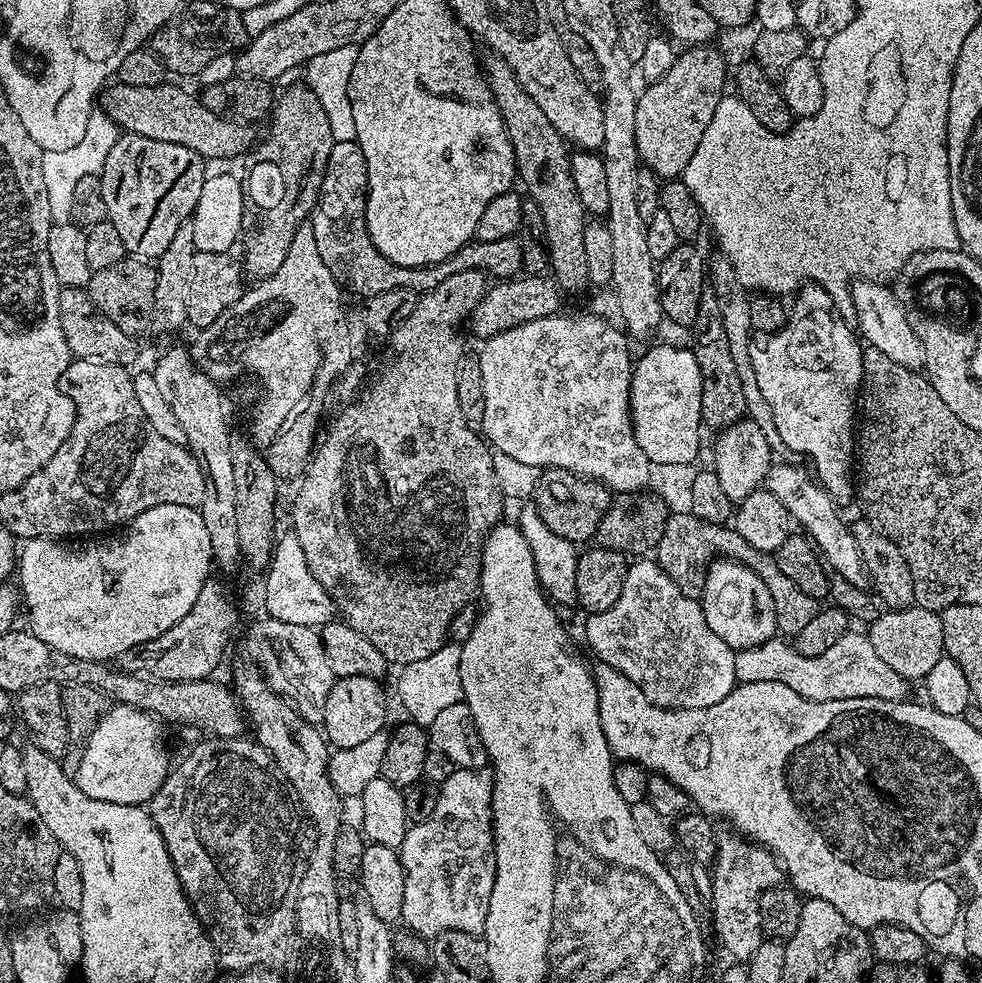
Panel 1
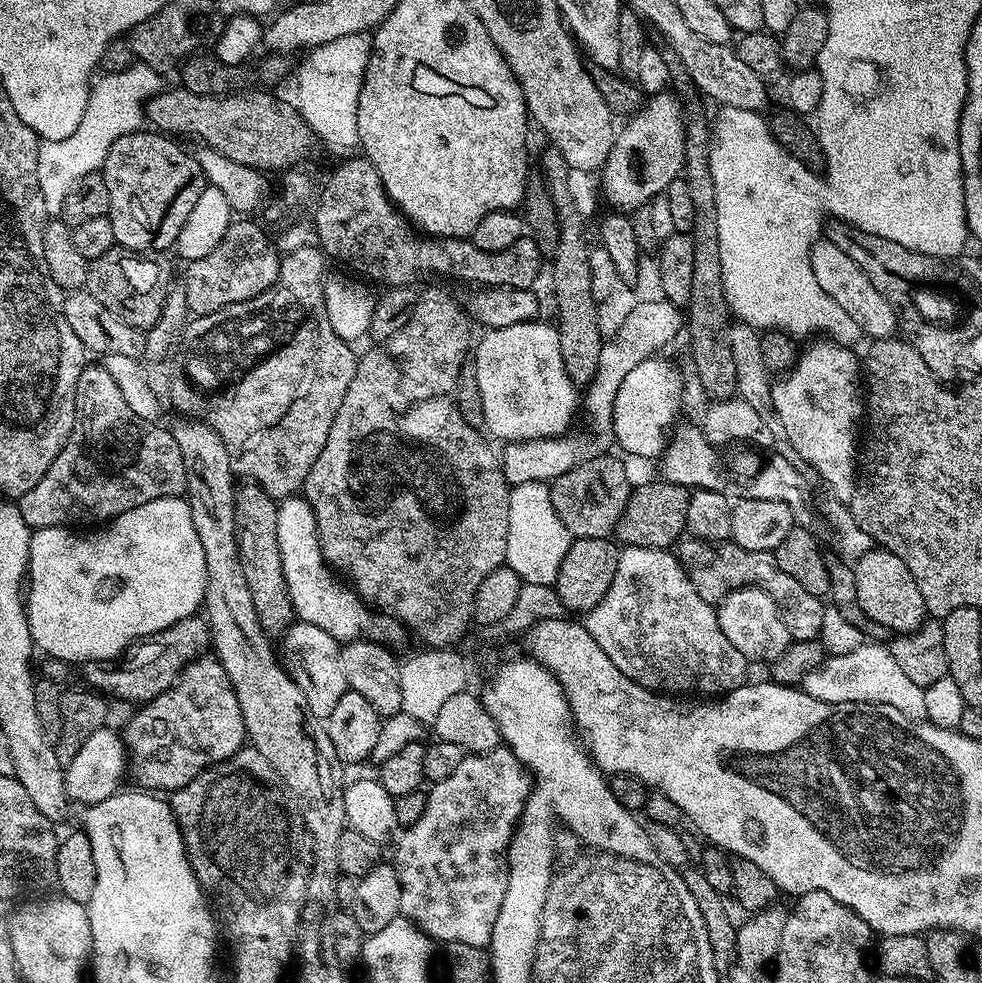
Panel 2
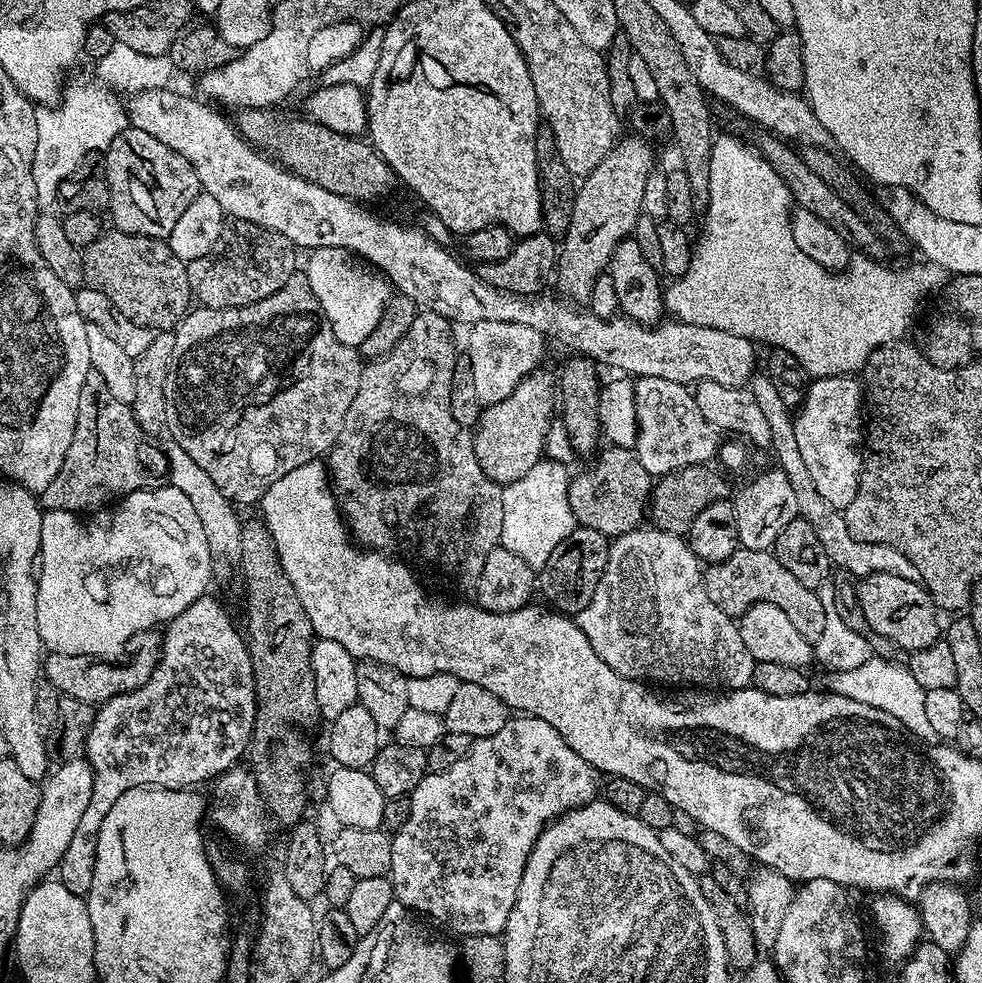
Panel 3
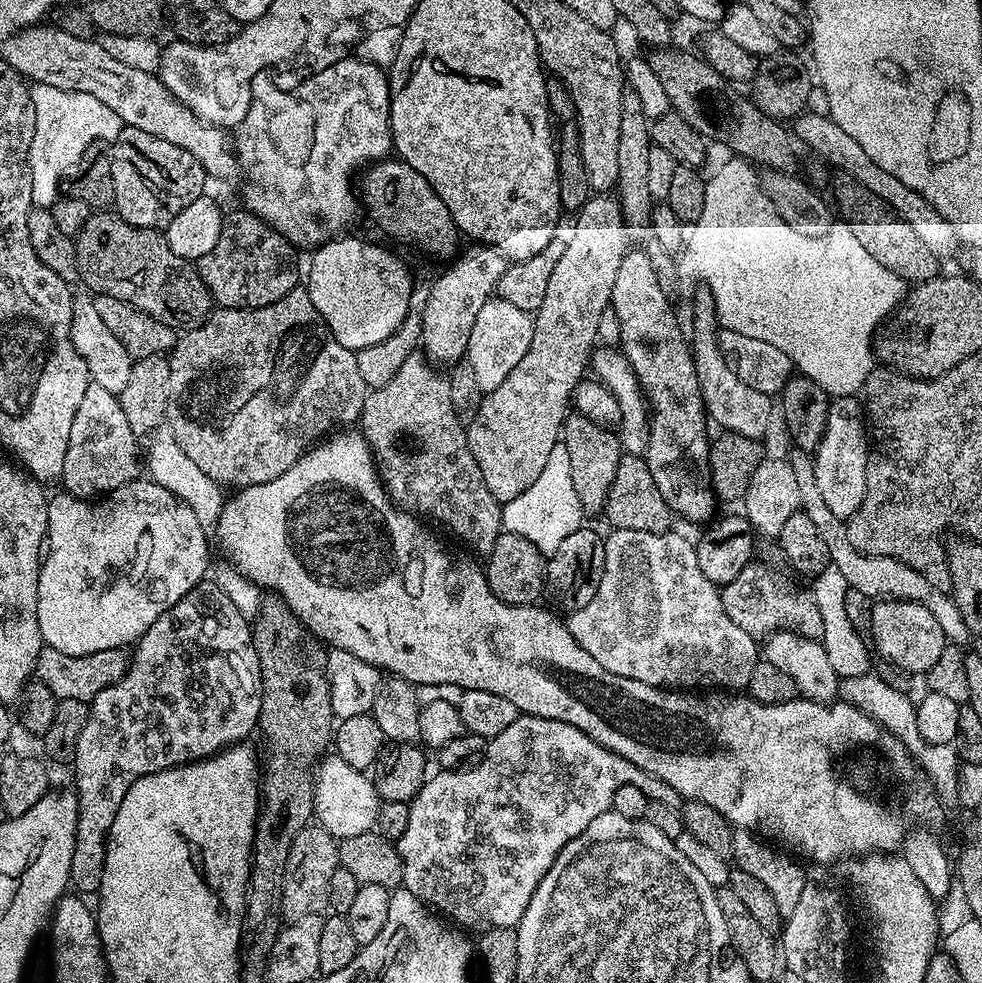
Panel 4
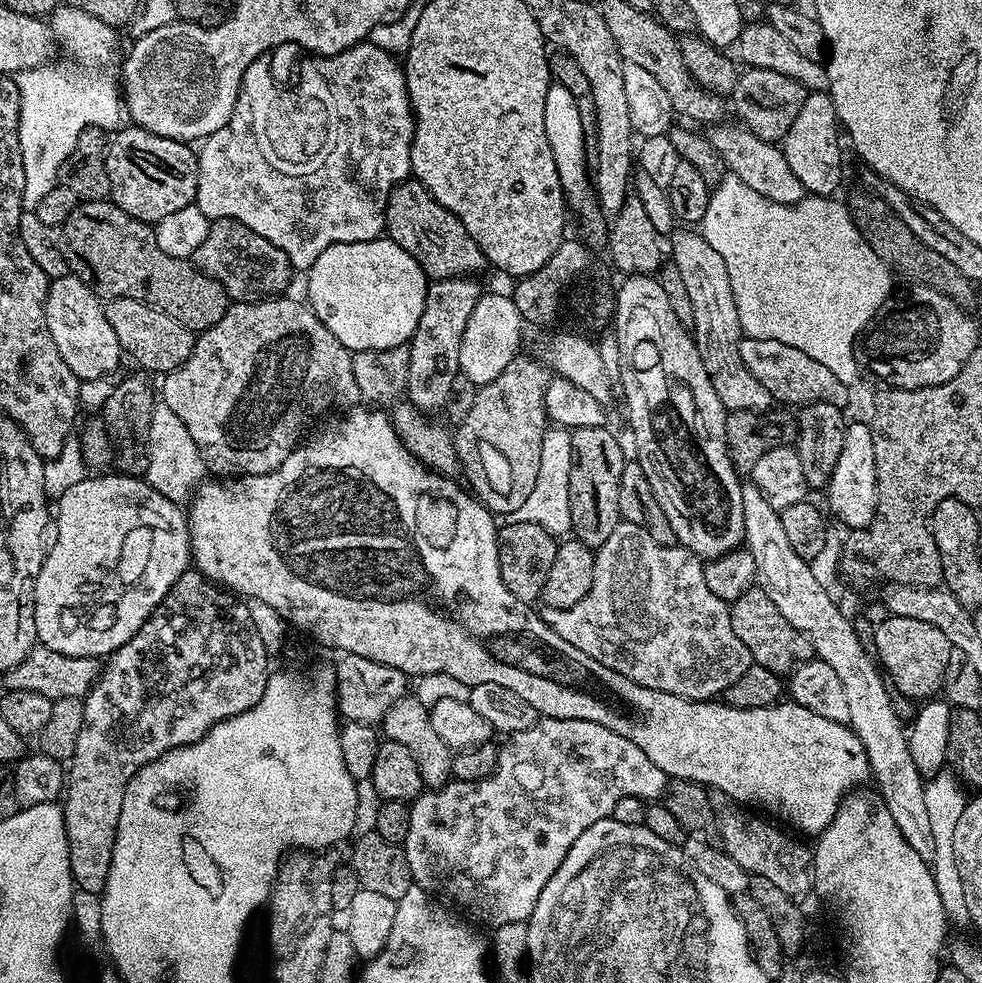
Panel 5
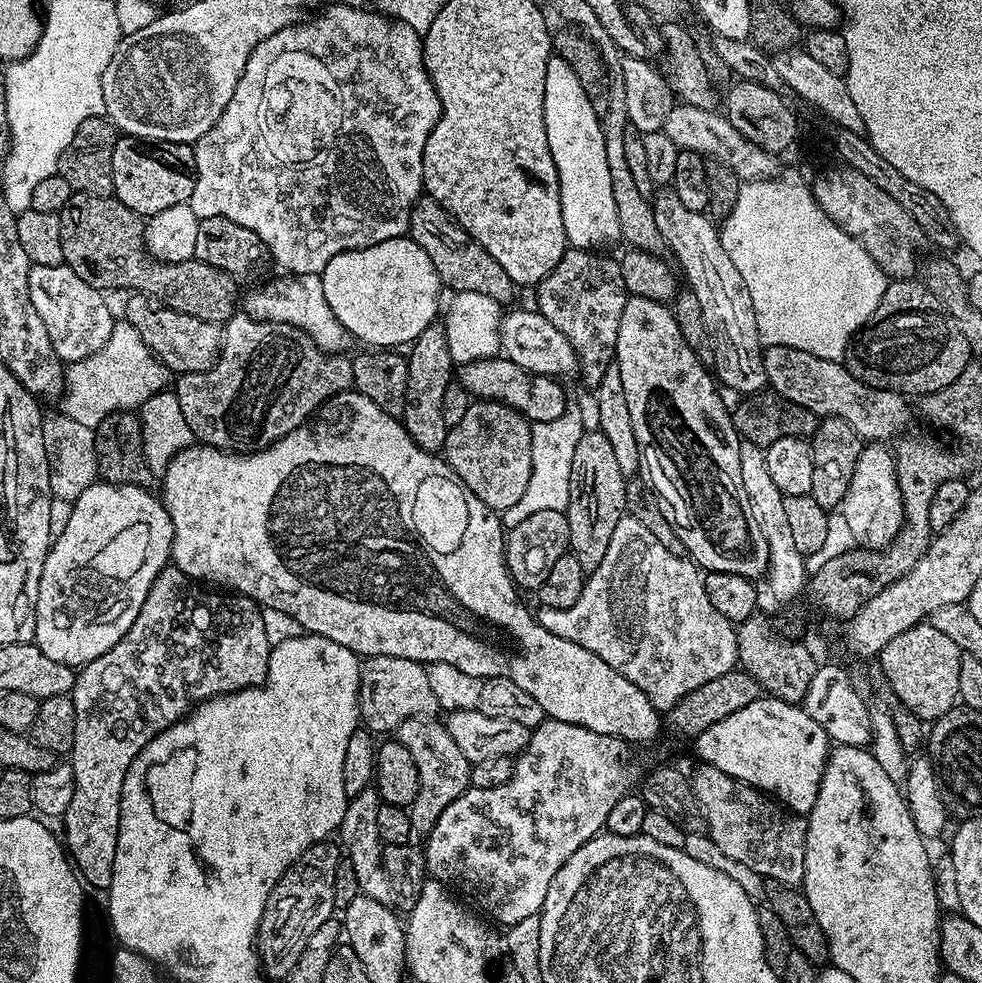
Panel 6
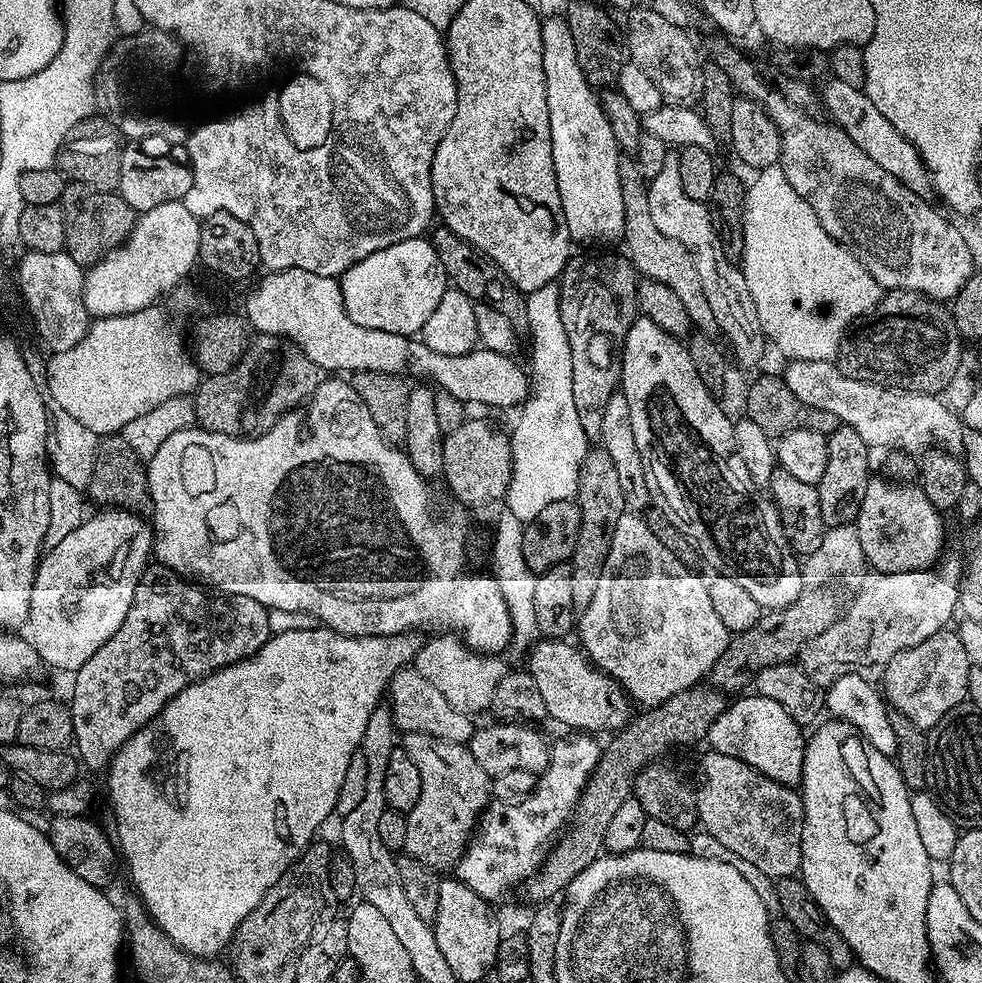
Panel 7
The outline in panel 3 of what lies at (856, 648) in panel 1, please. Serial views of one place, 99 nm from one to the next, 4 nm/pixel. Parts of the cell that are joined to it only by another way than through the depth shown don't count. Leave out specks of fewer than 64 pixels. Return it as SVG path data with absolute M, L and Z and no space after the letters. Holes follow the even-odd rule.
M873 658L854 670L833 672L828 678L827 691L842 698L854 698L854 702L866 702L866 706L874 706L878 710L894 714L894 718L902 722L905 732L918 737L929 746L941 743L940 736L934 734L926 715L926 692L922 686L918 686L914 674L910 674L910 670L903 663Z

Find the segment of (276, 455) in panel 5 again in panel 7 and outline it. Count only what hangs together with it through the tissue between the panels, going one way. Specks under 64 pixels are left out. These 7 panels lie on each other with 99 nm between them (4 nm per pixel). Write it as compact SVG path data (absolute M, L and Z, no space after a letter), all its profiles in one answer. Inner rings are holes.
M257 335L248 345L244 357L226 374L205 375L194 393L196 402L196 424L211 432L221 432L231 436L259 436L277 418L294 408L299 408L312 399L322 379L322 370L294 342L282 336Z

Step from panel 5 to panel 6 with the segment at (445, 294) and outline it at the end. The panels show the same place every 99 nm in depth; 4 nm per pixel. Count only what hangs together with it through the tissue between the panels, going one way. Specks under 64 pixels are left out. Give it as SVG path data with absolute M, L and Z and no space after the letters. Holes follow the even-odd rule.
M434 322L418 334L407 353L408 373L406 374L406 406L402 423L410 438L419 448L439 453L448 437L446 418L442 418L442 398L446 394L446 386L454 383L454 365L450 358L450 346L446 346L446 334L443 323Z

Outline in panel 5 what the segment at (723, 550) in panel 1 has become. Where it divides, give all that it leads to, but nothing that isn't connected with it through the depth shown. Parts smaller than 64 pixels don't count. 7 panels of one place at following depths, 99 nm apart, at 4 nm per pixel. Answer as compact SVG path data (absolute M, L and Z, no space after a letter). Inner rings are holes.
M759 586L746 590L742 598L731 601L728 613L730 614L730 626L734 626L734 634L742 638L742 646L750 650L752 663L766 666L766 670L774 670L781 674L791 673L798 662L803 662L813 655L812 644L782 614L778 614L778 606L766 598L766 594Z

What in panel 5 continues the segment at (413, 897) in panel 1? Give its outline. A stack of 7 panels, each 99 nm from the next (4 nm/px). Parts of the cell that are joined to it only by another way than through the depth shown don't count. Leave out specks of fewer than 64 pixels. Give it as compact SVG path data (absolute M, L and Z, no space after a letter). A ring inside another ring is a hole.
M547 718L537 719L534 726L530 726L521 732L513 732L507 737L508 740L503 745L499 745L496 754L496 771L491 776L482 778L478 782L462 782L461 780L449 779L447 784L435 790L425 791L410 805L410 834L406 834L403 842L406 862L410 866L412 883L417 888L424 889L429 894L437 897L445 896L448 900L453 900L460 908L465 908L472 916L477 916L484 924L499 926L510 922L526 922L534 914L534 906L550 878L554 878L554 870L562 866L566 854L570 854L570 846L578 842L581 834L586 834L590 826L599 820L607 820L611 817L614 805L620 799L633 796L645 802L656 802L663 797L670 783L670 777L650 758L646 758L643 750L638 750L630 738L622 738L622 734L614 734L614 730L606 730L606 726L598 726L598 722L582 722L574 718L565 720L550 720Z

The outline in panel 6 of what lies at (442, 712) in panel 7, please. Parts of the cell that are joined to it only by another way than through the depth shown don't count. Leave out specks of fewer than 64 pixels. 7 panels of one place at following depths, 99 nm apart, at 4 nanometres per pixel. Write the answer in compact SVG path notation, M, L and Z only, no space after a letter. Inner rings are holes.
M369 656L360 666L360 718L363 727L373 734L395 733L396 727L415 716L425 718L437 711L434 690L430 690L430 678L425 665L408 658Z

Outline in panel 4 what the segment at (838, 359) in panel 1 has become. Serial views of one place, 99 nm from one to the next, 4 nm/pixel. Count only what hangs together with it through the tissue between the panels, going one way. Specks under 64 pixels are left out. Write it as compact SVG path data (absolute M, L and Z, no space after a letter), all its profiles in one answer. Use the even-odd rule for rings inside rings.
M856 396L835 397L828 405L826 430L814 453L814 478L818 482L818 494L822 494L826 506L830 506L830 510L834 510L834 514L841 518L853 516L866 494L866 462L870 440L861 416L862 404Z

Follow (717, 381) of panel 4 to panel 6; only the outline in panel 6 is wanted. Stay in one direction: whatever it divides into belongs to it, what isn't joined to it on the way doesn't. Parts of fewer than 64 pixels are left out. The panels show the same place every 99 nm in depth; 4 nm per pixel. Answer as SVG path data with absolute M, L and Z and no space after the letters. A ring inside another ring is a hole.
M660 190L660 191L657 191L655 193L654 199L652 200L652 209L654 210L654 222L658 226L658 234L662 234L662 238L664 239L664 243L666 245L667 251L669 253L672 251L673 254L676 255L676 260L677 261L675 260L675 263L678 265L678 268L679 268L679 264L678 263L680 263L680 268L681 269L679 268L679 271L682 273L682 276L683 276L683 272L682 271L684 271L684 276L685 276L686 279L688 279L688 282L686 282L687 287L689 289L691 289L694 294L696 294L698 296L699 305L702 306L703 321L706 322L706 330L709 331L710 342L713 344L713 362L710 365L710 368L711 368L711 371L714 373L715 379L717 381L719 381L719 383L721 385L723 385L723 387L724 387L724 384L725 384L725 386L728 387L730 391L732 391L732 392L740 392L739 394L755 394L757 392L765 391L768 379L766 378L766 370L764 369L764 358L763 358L763 355L762 355L762 345L761 345L761 342L760 342L760 336L759 336L759 334L756 333L756 319L754 318L754 306L750 302L750 294L746 290L746 282L742 282L742 274L738 274L738 270L734 270L734 262L730 262L730 254L726 254L726 250L722 246L722 242L720 241L720 234L719 234L717 225L715 223L713 223L713 221L711 219L709 219L709 217L707 215L705 215L704 212L695 212L694 210L686 210L686 206L682 206L682 201L680 201L680 199L678 199L677 196L674 193L672 193L671 190Z

